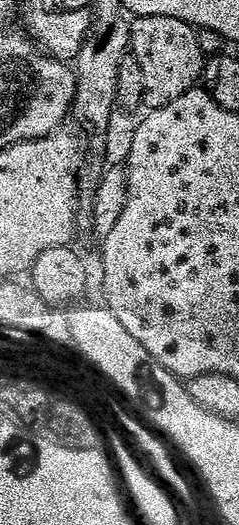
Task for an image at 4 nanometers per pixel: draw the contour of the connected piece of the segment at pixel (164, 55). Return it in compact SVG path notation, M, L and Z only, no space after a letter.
M143 16L131 23L131 54L137 58L143 69L146 83L144 106L149 111L163 105L171 105L183 97L183 93L194 90L202 82L205 74L207 52L201 48L198 28L173 17Z

